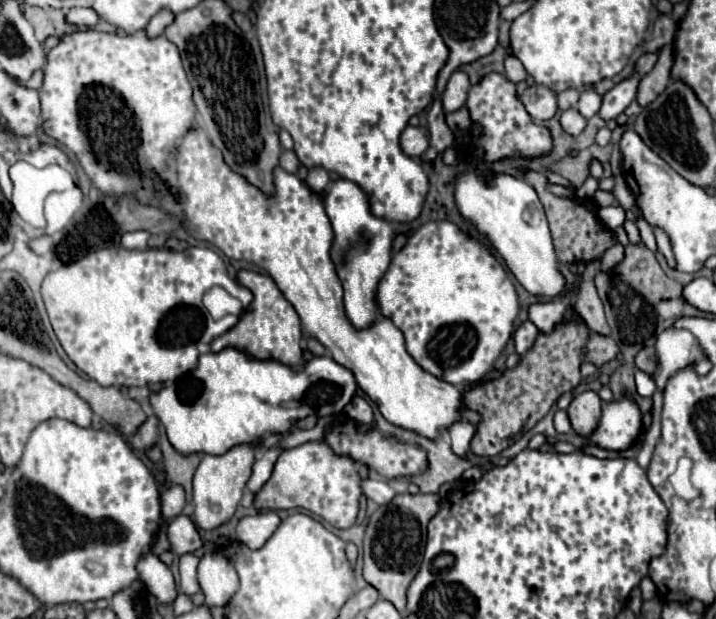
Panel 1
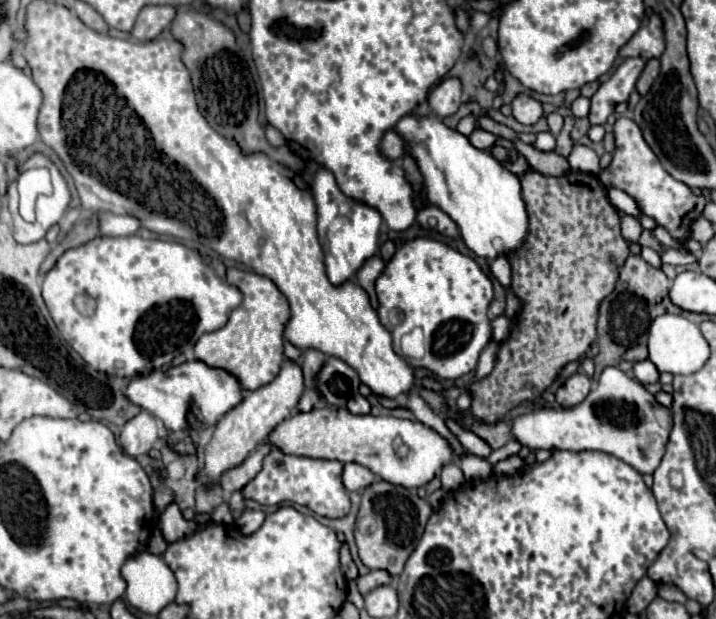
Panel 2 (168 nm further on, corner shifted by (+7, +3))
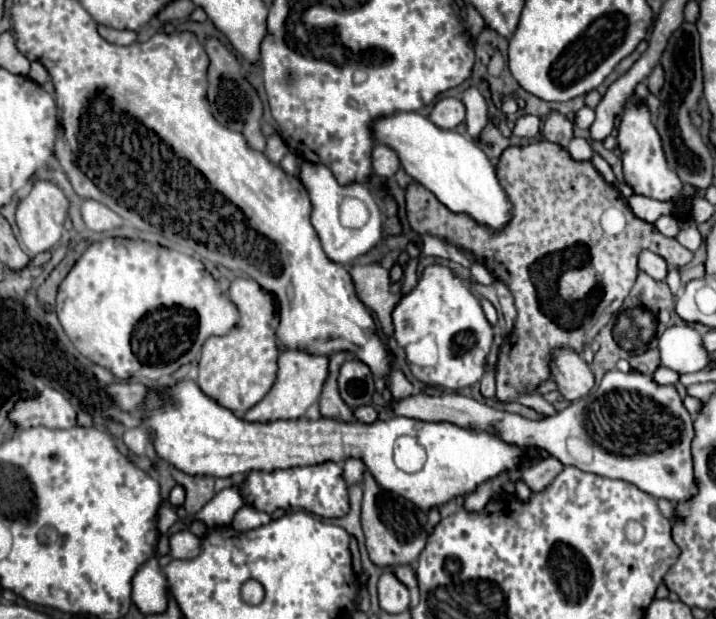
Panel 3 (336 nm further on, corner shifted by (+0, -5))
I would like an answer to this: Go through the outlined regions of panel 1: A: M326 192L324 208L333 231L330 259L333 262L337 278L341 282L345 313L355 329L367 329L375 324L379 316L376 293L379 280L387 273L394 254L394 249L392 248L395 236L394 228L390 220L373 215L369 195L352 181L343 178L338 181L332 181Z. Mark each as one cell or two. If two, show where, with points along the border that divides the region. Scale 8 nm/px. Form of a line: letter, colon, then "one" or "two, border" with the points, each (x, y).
A: one

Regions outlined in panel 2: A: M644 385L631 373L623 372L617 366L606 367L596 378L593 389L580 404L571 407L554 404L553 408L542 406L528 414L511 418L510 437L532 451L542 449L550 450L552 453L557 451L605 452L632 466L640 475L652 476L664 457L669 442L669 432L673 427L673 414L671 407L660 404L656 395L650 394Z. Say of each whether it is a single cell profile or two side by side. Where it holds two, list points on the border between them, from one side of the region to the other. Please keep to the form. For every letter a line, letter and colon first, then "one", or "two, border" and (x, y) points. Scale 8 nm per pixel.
A: one

